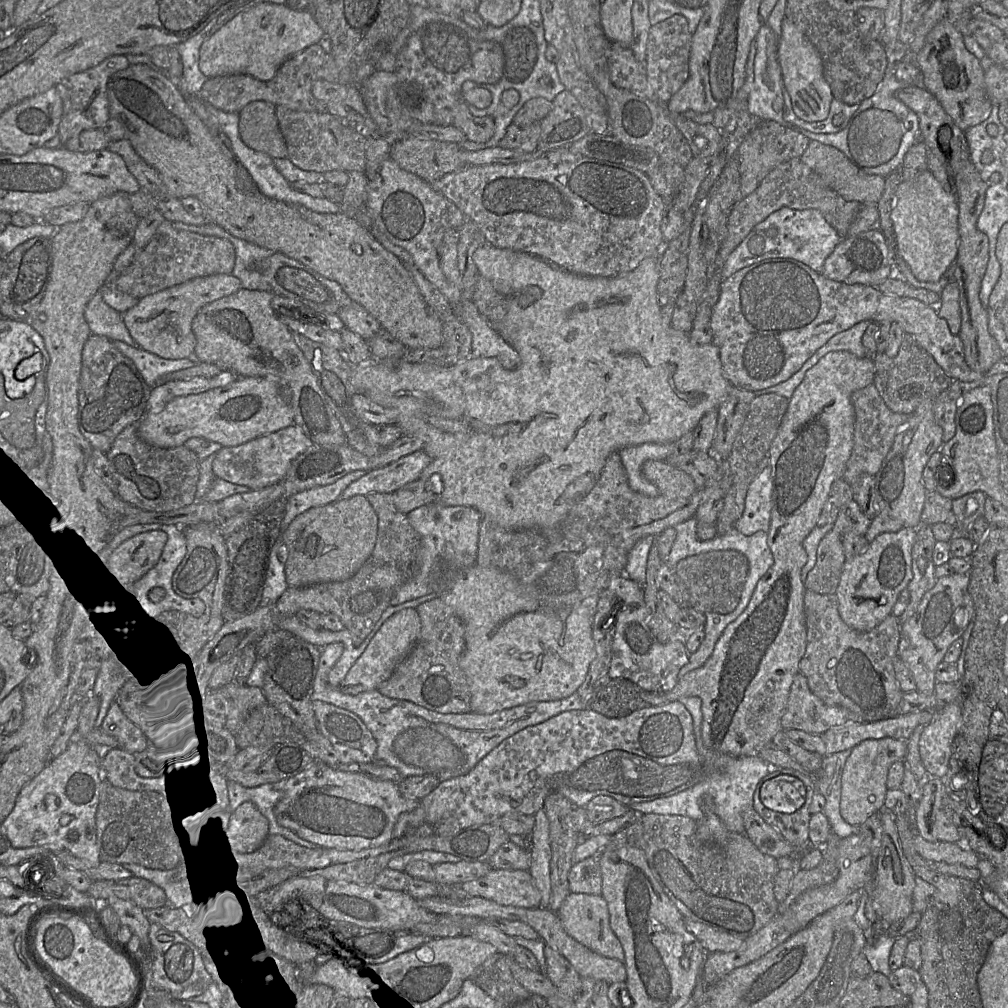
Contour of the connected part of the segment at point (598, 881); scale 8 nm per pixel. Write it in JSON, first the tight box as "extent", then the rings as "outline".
{"extent":[569,855,602,895],"outline":[[[599,855],[588,857],[574,864],[569,872],[571,893],[601,895],[602,876]]]}

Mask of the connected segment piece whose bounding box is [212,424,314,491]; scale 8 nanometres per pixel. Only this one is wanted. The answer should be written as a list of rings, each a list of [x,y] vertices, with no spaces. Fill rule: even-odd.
[[[291,425],[276,432],[258,437],[235,447],[223,447],[216,454],[212,463],[216,479],[248,487],[250,490],[261,490],[281,482],[292,462],[314,445],[303,430]]]

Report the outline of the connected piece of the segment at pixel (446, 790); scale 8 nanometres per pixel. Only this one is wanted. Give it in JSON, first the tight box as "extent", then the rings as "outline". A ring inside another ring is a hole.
{"extent":[393,700,738,839],"outline":[[[678,700],[670,701],[661,706],[643,708],[624,718],[606,717],[588,707],[581,710],[570,710],[562,712],[543,723],[527,727],[517,732],[516,734],[505,739],[484,758],[482,758],[467,774],[441,782],[437,788],[435,788],[429,795],[425,796],[419,802],[415,809],[400,814],[393,828],[393,839],[401,838],[408,832],[419,828],[422,825],[432,826],[434,833],[437,835],[448,835],[457,830],[473,825],[497,823],[500,817],[511,811],[534,815],[536,812],[543,809],[546,798],[554,793],[566,797],[577,807],[585,807],[594,797],[600,795],[611,796],[626,806],[640,802],[653,801],[658,798],[673,796],[693,787],[703,781],[709,772],[721,771],[721,769],[726,767],[726,761],[733,761],[736,759],[738,759],[738,757],[726,754],[716,754],[716,756],[712,756],[711,761],[706,761],[706,763],[704,763],[704,760],[697,751],[692,716],[684,704]]]}

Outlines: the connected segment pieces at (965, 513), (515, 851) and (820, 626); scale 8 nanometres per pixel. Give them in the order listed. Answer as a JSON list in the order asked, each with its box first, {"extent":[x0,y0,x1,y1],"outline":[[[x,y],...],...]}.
[{"extent":[952,491,986,538],"outline":[[[975,491],[952,500],[952,510],[957,521],[952,538],[967,537],[969,527],[984,515],[986,498],[983,492]]]},{"extent":[490,837,531,870],"outline":[[[512,837],[490,858],[493,868],[529,870],[531,854],[529,844],[522,837]]]},{"extent":[799,589,904,722],"outline":[[[808,589],[804,594],[804,611],[807,647],[799,668],[806,677],[811,691],[827,705],[842,706],[850,710],[859,717],[859,722],[876,722],[895,717],[904,694],[894,671],[901,638],[899,618],[890,614],[875,628],[864,632],[857,631],[850,628],[841,618],[836,594],[821,595]]]}]

